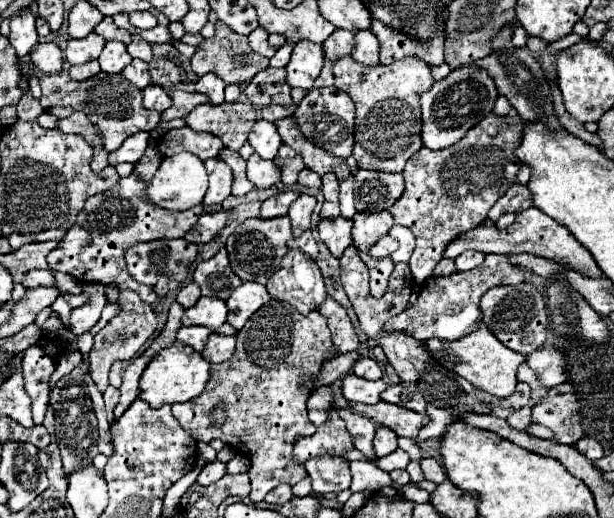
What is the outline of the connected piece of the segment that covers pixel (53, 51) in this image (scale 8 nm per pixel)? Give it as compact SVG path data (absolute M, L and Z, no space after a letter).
M39 44L31 52L31 62L43 74L57 74L63 70L63 52L57 44Z

